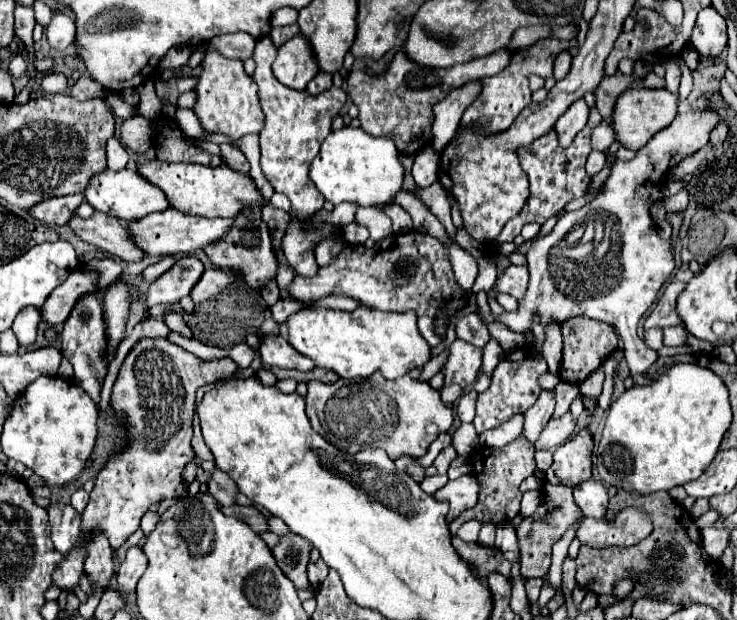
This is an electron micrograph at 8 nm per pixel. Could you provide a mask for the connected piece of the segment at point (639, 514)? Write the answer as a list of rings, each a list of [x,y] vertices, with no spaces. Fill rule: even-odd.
[[[623,508],[619,520],[607,524],[605,520],[585,518],[577,528],[577,540],[591,548],[605,546],[633,546],[649,536],[653,530],[651,518],[641,508]]]

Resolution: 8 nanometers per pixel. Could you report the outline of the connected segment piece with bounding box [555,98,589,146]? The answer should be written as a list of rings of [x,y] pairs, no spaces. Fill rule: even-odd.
[[[583,98],[573,102],[569,106],[569,110],[555,124],[555,130],[559,132],[559,142],[563,142],[563,146],[571,144],[571,140],[577,136],[577,132],[587,126],[587,118],[589,118],[587,102]]]

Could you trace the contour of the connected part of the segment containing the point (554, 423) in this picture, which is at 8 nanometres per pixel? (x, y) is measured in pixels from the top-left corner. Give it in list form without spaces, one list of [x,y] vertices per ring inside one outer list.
[[[563,414],[561,418],[551,418],[533,446],[537,450],[555,450],[559,444],[571,438],[573,432],[575,432],[575,418],[571,418],[571,414]]]

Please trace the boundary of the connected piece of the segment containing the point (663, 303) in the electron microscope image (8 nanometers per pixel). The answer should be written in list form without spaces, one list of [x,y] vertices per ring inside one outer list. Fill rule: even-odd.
[[[673,280],[669,286],[667,286],[667,290],[665,290],[665,294],[657,300],[657,304],[655,304],[655,308],[649,312],[649,316],[645,318],[645,322],[643,322],[643,330],[649,330],[649,328],[653,328],[653,326],[657,326],[657,324],[667,324],[667,326],[679,326],[679,324],[683,324],[683,320],[679,318],[679,314],[677,314],[677,298],[679,298],[679,294],[685,290],[685,284],[683,282],[679,282],[679,280]]]

